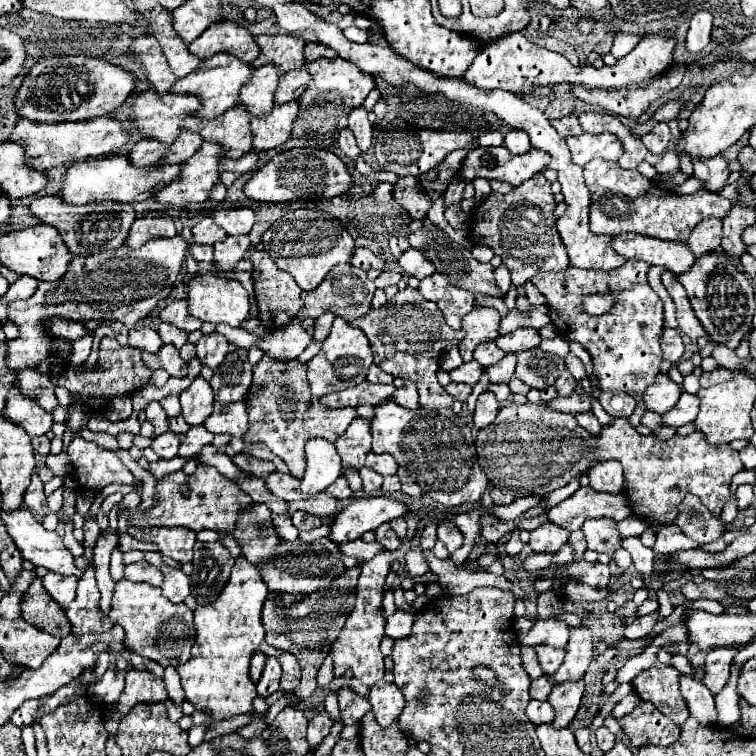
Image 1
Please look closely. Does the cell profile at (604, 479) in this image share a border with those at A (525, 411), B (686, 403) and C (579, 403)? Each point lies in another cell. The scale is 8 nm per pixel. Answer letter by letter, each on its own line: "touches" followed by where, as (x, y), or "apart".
A: touches (610, 460)
B: apart
C: apart

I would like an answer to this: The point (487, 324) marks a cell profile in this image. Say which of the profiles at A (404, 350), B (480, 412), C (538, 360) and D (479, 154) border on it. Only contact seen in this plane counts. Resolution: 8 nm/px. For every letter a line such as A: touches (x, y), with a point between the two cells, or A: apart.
A: touches (463, 337)
B: apart
C: apart
D: apart

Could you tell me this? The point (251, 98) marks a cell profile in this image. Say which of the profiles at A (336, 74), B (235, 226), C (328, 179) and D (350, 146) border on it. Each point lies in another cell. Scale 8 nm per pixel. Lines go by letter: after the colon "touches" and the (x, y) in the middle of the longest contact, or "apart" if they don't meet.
A: apart
B: apart
C: apart
D: apart

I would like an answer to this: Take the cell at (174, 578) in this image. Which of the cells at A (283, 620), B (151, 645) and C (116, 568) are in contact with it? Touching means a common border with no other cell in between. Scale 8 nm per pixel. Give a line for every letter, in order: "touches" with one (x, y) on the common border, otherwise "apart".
A: apart
B: touches (168, 598)
C: apart

